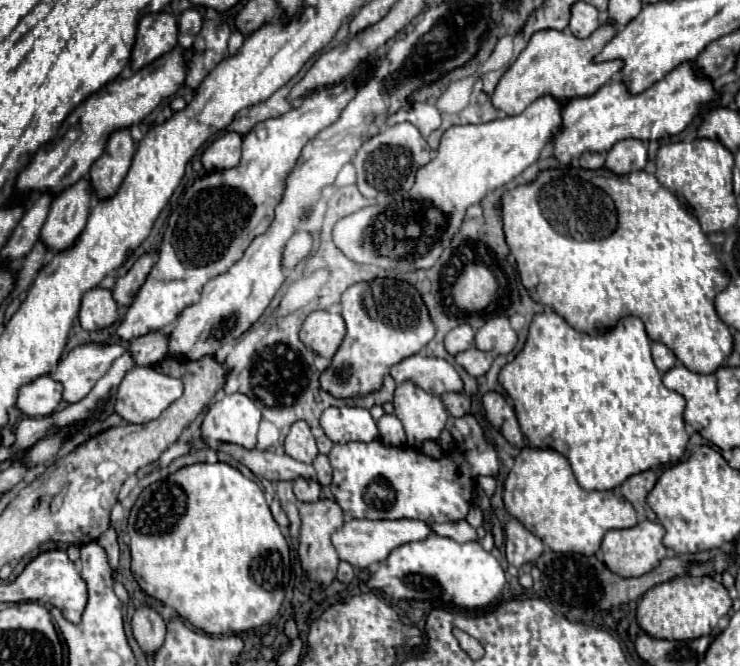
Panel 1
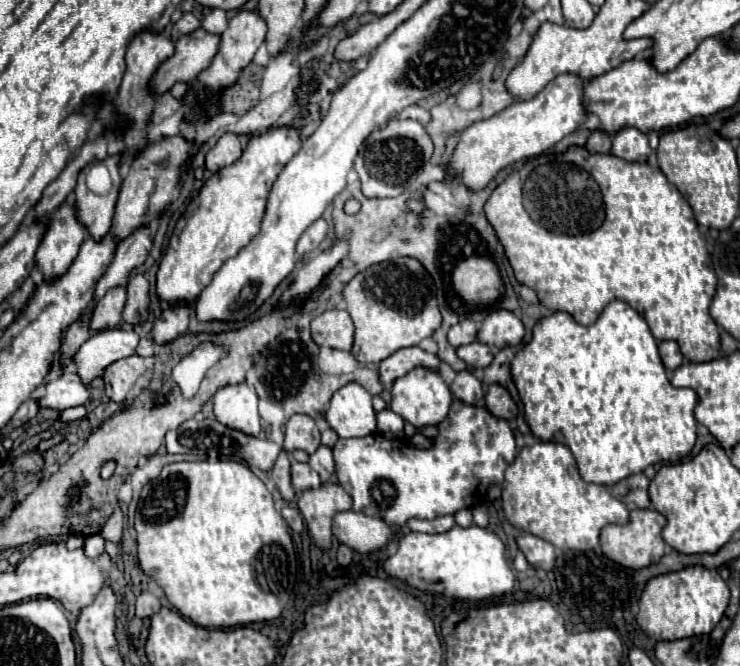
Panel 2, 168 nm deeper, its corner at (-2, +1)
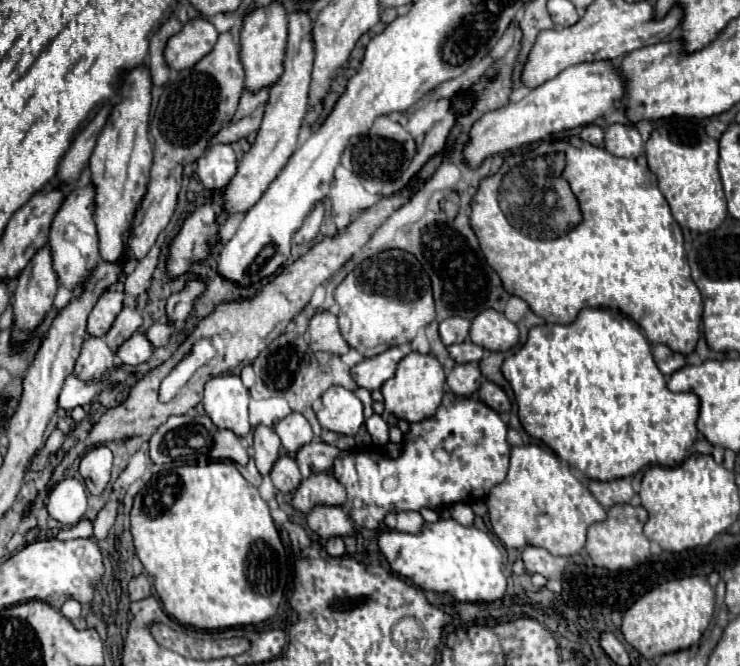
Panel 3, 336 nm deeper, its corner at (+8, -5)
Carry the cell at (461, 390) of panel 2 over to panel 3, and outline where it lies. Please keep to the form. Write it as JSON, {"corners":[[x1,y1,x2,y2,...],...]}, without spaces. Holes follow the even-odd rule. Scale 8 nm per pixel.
{"corners":[[456,364,448,374,448,388,456,396,474,396,482,382,482,372,478,364]]}

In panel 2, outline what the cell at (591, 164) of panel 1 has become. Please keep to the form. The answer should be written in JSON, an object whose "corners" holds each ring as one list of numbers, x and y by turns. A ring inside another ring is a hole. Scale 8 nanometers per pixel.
{"corners":[[594,130,586,142,586,150,590,154,608,154,610,146,612,146,612,138,602,130]]}

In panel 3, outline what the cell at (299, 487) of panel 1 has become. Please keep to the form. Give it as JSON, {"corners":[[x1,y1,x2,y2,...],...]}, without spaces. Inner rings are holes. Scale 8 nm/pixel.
{"corners":[[282,454,282,456,274,462,274,466,272,466,272,470,270,470,270,480,272,480,272,484,274,484,280,492,284,492,284,494,296,490,298,484,302,482,302,476,300,476,300,470,298,470,294,458,288,456,288,454]]}

